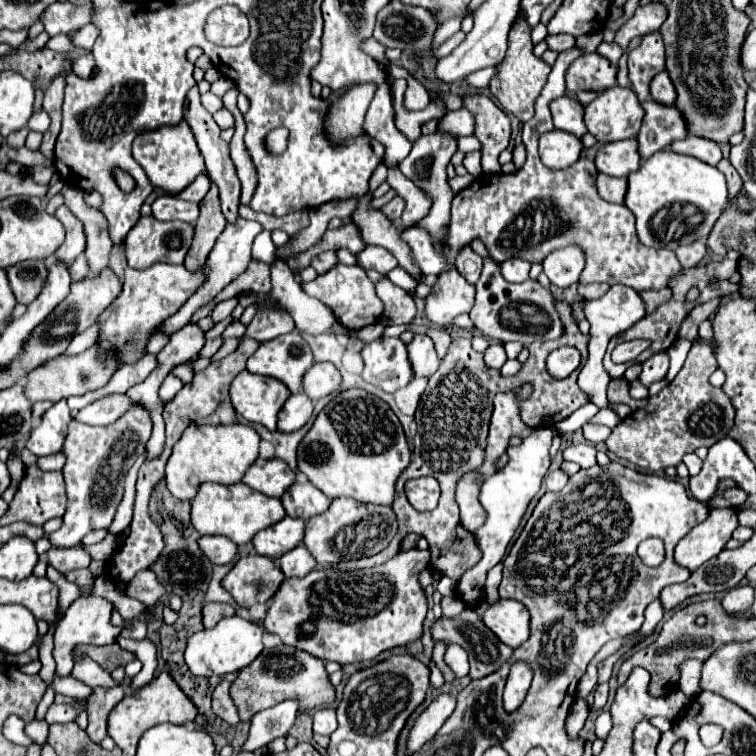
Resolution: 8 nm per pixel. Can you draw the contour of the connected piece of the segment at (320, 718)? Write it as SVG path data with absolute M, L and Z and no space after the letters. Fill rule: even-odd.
M332 707L318 709L312 719L314 719L314 733L318 733L318 735L332 735L334 729L338 727L336 711Z

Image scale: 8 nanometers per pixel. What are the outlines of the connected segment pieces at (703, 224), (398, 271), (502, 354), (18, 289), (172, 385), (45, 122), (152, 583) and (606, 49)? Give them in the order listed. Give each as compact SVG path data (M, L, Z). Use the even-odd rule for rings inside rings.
M662 149L648 157L640 169L628 175L628 209L636 217L636 233L640 243L648 247L676 249L680 245L706 239L728 203L724 175L696 157Z
M394 267L394 269L388 273L388 279L390 279L392 283L396 283L398 287L406 289L406 291L412 291L414 285L416 285L416 281L412 279L412 275L408 275L408 271L404 271L402 267Z
M492 343L486 353L484 353L484 361L488 367L494 367L494 369L500 369L506 361L506 351L504 351L504 345L502 343Z
M24 261L18 265L12 265L6 269L8 279L10 279L10 287L18 299L18 303L32 303L44 283L46 283L46 263L44 261Z
M168 375L166 379L164 379L164 383L162 383L162 387L160 387L160 391L158 391L158 395L160 395L160 399L162 399L162 403L168 403L180 389L184 387L184 383L178 379L178 377L174 377L174 375Z
M42 107L40 111L36 111L36 113L30 117L30 121L28 121L28 129L44 133L44 131L49 128L50 123L50 117L48 117L48 113L46 113L46 111L44 111L44 107Z
M140 571L132 583L126 587L126 595L138 599L144 605L156 605L164 597L164 585L156 579L152 571Z
M600 43L600 47L596 49L602 57L606 57L608 61L612 61L614 65L618 65L618 61L620 61L620 57L622 57L622 49L620 49L620 45L616 45L616 43Z

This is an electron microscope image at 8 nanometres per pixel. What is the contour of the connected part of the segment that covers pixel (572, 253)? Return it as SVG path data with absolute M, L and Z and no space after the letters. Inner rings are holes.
M564 247L552 251L544 261L544 273L556 287L570 287L578 283L578 275L584 269L584 255L578 247Z

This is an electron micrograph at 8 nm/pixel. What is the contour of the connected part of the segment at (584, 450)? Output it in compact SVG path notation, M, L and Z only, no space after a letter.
M586 443L572 445L564 451L564 459L578 463L582 469L588 469L588 467L596 465L596 449L592 445L586 445Z

